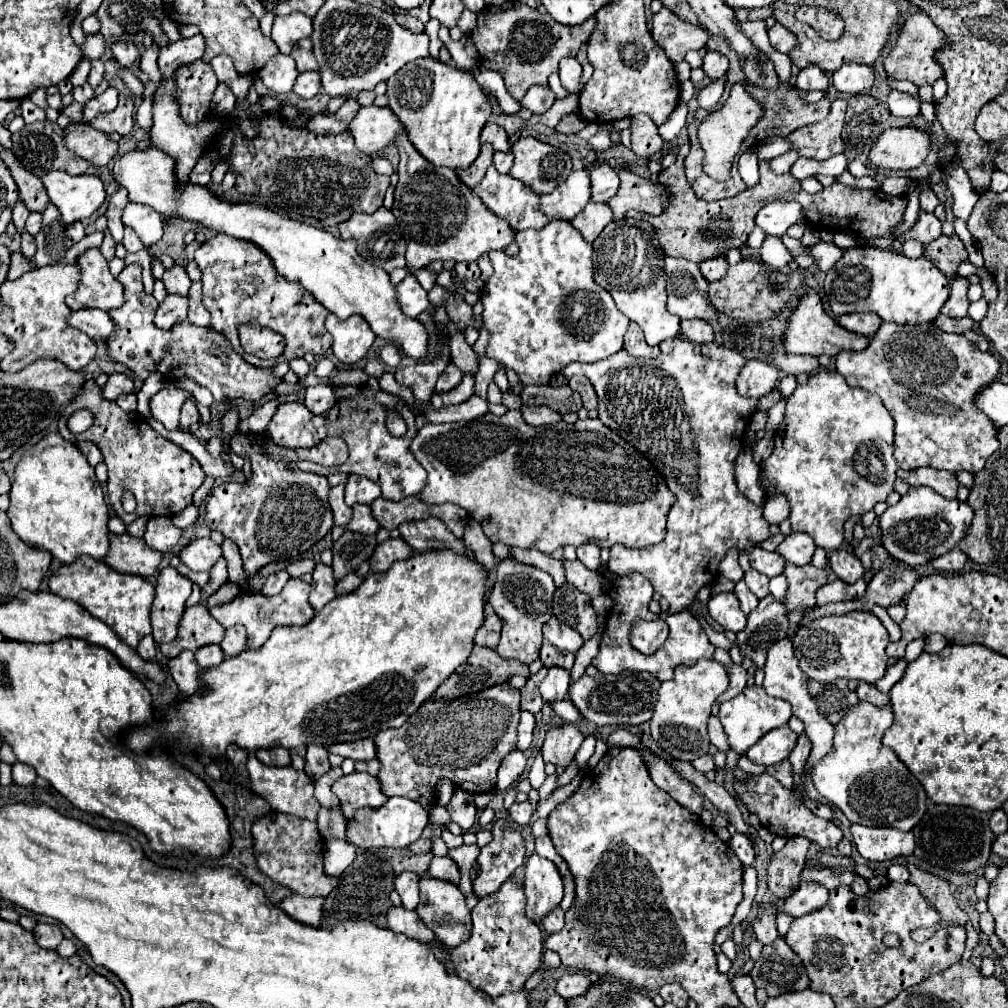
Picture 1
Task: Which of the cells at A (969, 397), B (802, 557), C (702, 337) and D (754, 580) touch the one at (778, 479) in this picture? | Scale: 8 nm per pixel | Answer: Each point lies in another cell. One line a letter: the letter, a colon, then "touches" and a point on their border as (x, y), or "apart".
A: touches (882, 405)
B: touches (808, 535)
C: apart
D: apart

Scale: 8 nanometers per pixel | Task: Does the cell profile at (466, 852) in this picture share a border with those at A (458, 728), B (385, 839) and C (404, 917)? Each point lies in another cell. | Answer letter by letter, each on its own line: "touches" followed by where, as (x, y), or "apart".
A: apart
B: apart
C: apart

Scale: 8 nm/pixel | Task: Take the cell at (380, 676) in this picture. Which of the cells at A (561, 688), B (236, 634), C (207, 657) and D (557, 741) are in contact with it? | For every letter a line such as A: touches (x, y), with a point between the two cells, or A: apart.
A: apart
B: touches (238, 654)
C: touches (216, 665)
D: apart

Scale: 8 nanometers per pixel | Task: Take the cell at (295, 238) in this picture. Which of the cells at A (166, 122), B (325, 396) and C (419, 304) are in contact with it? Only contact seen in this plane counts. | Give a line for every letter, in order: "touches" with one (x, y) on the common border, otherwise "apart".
A: touches (175, 162)
B: apart
C: touches (399, 307)

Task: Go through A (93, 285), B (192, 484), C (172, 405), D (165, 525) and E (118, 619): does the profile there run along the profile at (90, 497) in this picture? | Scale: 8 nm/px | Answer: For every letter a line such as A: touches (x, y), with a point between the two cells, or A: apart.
A: apart
B: touches (66, 439)
C: apart
D: apart
E: touches (83, 555)

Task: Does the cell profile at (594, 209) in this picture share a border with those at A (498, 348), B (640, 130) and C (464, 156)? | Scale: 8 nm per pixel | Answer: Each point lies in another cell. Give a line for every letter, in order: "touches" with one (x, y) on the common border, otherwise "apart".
A: touches (579, 232)
B: apart
C: apart

